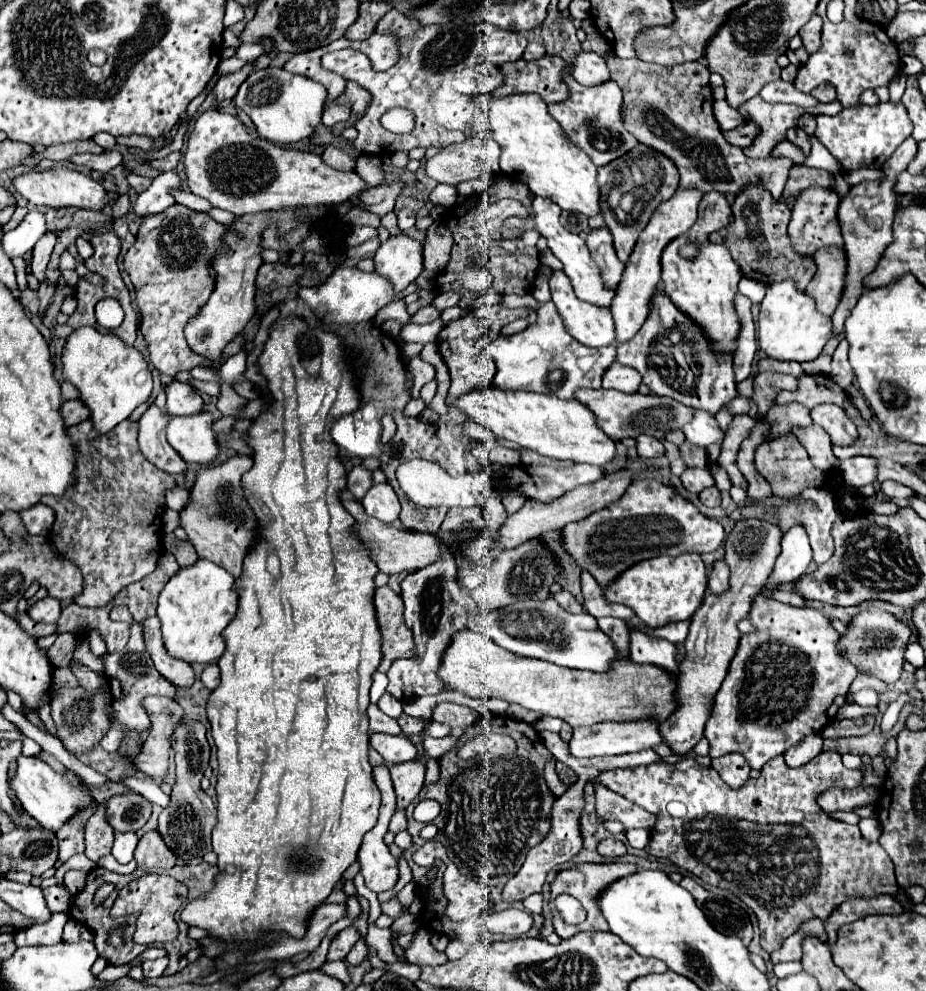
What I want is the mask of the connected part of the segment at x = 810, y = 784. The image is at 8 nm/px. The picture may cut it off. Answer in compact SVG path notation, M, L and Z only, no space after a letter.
M827 751L827 753L819 753L815 759L811 759L807 765L803 767L797 767L797 769L791 769L785 765L783 757L775 757L771 761L767 761L761 769L761 775L757 779L749 779L747 785L739 787L739 789L731 789L721 777L719 773L713 773L713 767L705 767L701 769L701 765L689 757L689 759L681 759L673 765L669 763L655 763L655 765L643 765L643 767L635 767L635 769L615 769L615 771L603 771L597 779L593 779L593 783L603 783L605 787L609 787L611 791L619 793L621 797L625 797L627 801L635 803L635 805L641 805L643 809L647 809L649 813L653 813L657 817L657 823L653 825L651 829L651 841L647 845L647 853L657 857L657 859L667 859L671 863L675 863L679 869L685 869L689 873L693 873L695 877L699 877L701 881L705 881L707 885L715 885L715 887L721 887L721 889L729 889L733 891L739 899L743 899L743 903L747 903L751 907L751 911L757 915L757 921L759 921L759 929L761 929L761 947L767 951L767 953L773 953L781 947L781 943L793 935L793 931L797 931L805 921L813 919L813 917L819 917L819 919L827 919L833 909L837 909L841 903L853 899L853 897L879 897L879 895L891 895L897 899L897 891L899 891L899 885L895 881L895 873L893 873L893 861L889 859L889 855L885 853L885 849L879 845L879 843L871 843L867 839L863 839L861 831L857 825L847 825L843 821L835 821L831 819L823 809L819 809L817 805L817 793L825 791L825 789L831 789L831 787L859 787L863 781L863 771L851 771L847 767L843 767L841 763L841 755L835 753L835 751Z

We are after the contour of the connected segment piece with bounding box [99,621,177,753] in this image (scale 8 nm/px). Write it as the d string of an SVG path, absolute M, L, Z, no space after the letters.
M129 621L129 623L133 623L133 627L131 627L131 639L125 645L125 649L119 651L119 653L113 653L113 655L103 655L103 659L105 659L105 675L109 679L109 687L111 687L111 695L113 695L113 711L115 711L113 717L115 717L115 723L111 725L111 729L101 739L99 745L105 751L109 751L109 753L119 749L125 731L145 733L149 729L149 725L151 725L149 717L147 717L145 709L139 705L143 697L147 697L147 695L167 695L167 697L173 697L175 691L177 691L173 685L169 685L169 681L165 681L157 673L157 669L155 669L155 665L153 665L153 661L151 661L151 657L149 657L149 653L145 649L143 635L137 633L137 631L143 631L143 625L139 625L135 621Z

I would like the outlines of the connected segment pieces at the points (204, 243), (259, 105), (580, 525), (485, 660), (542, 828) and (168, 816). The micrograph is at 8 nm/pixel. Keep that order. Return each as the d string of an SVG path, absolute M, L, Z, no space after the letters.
M175 203L165 213L143 219L137 241L123 257L125 271L137 293L139 311L143 313L141 333L149 343L149 359L163 375L175 377L175 373L189 371L195 365L205 367L205 359L191 353L183 329L215 289L209 267L223 233L225 225L213 221L207 213L197 213Z
M279 67L253 71L243 81L233 99L235 107L241 107L251 117L259 137L275 145L297 143L311 137L317 125L321 125L325 101L327 101L327 89L323 85L303 75L291 75Z
M639 477L631 481L621 499L581 521L567 523L561 529L561 539L567 555L577 561L581 571L589 571L599 587L605 589L625 569L639 561L657 555L677 557L683 553L711 553L723 543L725 531L717 519L705 517L669 485L653 477Z
M459 631L453 635L437 675L445 685L469 697L497 697L541 715L559 717L571 727L639 719L663 723L671 715L671 709L675 709L677 675L671 677L671 673L657 669L655 665L617 661L607 673L575 671L547 661L519 657L495 645L489 637L473 631Z
M505 717L509 721L509 735L515 739L515 743L521 747L515 755L511 757L475 757L475 759L461 759L457 755L457 747L443 755L439 759L441 765L441 779L435 785L423 787L417 801L407 807L407 817L411 821L413 809L419 801L425 799L435 799L441 805L441 813L433 819L433 825L437 825L437 841L445 845L447 853L451 855L451 861L457 863L461 871L469 879L475 879L489 887L489 891L497 891L493 887L505 885L507 879L511 879L523 865L527 853L531 847L535 847L549 831L551 823L551 805L555 801L553 793L549 791L545 779L543 779L543 767L545 761L551 757L547 747L543 745L541 737L537 731L523 721L515 721Z
M181 721L171 739L175 753L175 785L171 791L169 805L161 811L157 821L157 831L165 845L175 853L175 857L187 861L191 857L203 857L211 851L211 831L217 823L217 809L211 797L201 789L203 771L209 765L209 743L205 737L205 727L195 721Z

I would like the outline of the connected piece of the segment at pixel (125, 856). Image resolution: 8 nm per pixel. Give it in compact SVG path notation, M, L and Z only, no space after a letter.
M115 833L111 855L119 863L129 863L133 859L133 851L137 847L137 841L139 841L137 833Z

